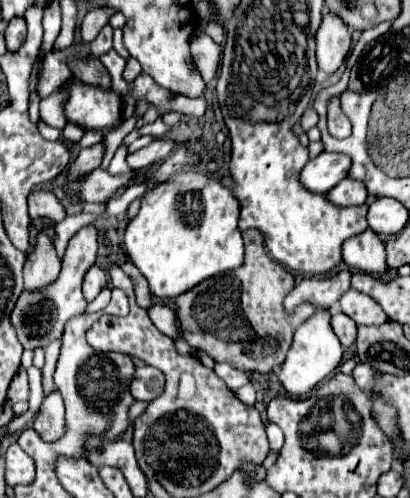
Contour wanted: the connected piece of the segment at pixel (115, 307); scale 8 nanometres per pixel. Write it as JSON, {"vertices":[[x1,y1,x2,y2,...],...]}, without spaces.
{"vertices":[[113,289,111,303,109,303,103,311,99,311,99,313,129,313,127,295,125,295,121,289]]}

